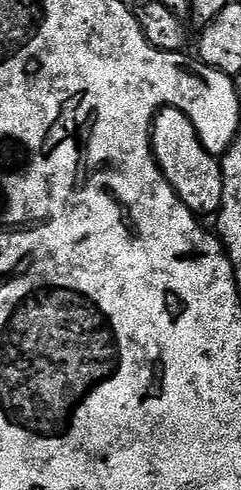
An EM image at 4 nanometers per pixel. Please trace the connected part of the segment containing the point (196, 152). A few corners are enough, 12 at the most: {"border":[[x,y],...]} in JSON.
{"border":[[154,116],[150,147],[163,177],[199,217],[217,216],[222,164],[195,120]]}

